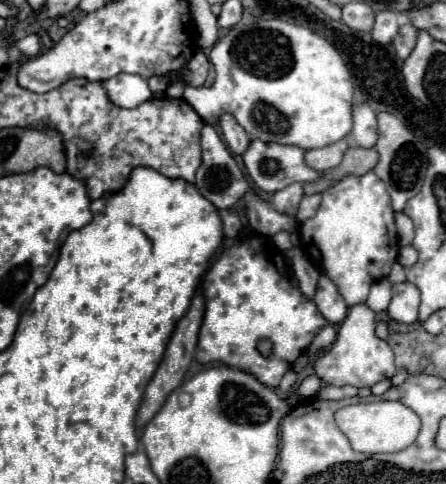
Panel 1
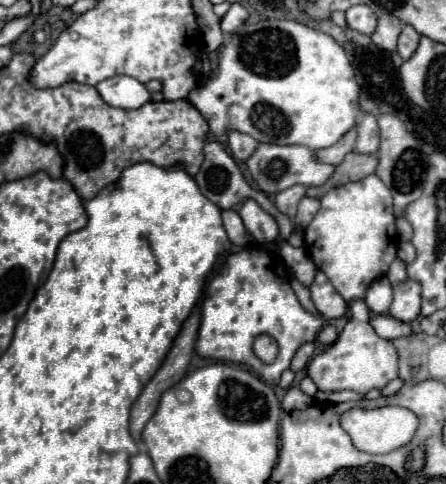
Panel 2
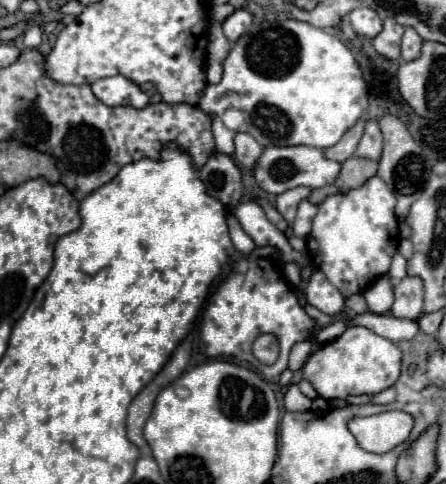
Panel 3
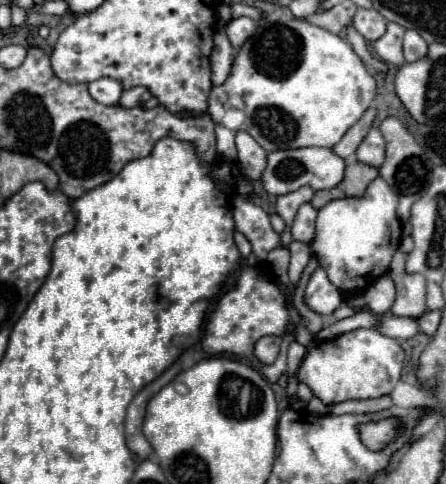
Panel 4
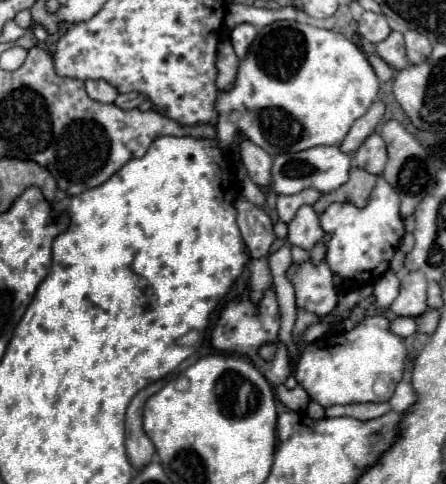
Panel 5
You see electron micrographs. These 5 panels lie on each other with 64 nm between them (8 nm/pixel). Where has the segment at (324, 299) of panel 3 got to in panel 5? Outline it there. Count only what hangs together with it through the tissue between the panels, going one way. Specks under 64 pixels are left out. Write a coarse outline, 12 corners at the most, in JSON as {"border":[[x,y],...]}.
{"border":[[328,262],[292,264],[296,306],[328,316],[338,302]]}

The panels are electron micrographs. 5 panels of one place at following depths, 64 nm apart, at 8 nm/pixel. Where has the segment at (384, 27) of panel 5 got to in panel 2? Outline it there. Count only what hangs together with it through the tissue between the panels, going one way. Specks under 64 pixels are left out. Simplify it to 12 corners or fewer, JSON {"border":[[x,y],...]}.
{"border":[[366,4],[346,12],[348,26],[372,34],[378,24],[376,12]]}

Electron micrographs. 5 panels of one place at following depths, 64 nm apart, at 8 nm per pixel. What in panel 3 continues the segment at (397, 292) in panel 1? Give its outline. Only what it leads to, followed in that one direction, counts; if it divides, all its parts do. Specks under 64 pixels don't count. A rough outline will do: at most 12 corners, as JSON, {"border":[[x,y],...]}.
{"border":[[406,276],[394,286],[392,314],[418,320],[424,284]]}

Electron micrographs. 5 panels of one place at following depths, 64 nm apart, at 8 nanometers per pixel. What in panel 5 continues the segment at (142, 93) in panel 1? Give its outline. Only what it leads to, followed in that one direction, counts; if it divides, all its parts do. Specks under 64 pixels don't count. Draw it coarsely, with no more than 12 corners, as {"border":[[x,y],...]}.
{"border":[[86,80],[88,96],[96,102],[114,102],[118,92],[106,80]]}

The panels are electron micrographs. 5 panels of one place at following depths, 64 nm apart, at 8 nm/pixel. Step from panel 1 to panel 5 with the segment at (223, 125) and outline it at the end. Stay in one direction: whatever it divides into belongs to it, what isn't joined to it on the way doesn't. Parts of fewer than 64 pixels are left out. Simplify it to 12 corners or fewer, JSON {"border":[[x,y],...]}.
{"border":[[248,138],[240,156],[252,182],[268,188],[272,156]]}

